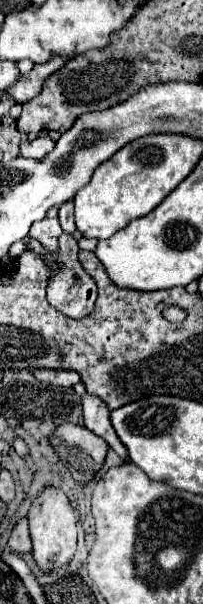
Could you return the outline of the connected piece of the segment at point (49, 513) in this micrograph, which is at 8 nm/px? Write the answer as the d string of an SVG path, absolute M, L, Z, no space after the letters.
M45 487L29 509L29 527L33 537L33 557L41 569L61 567L71 561L77 547L77 517L59 487Z

